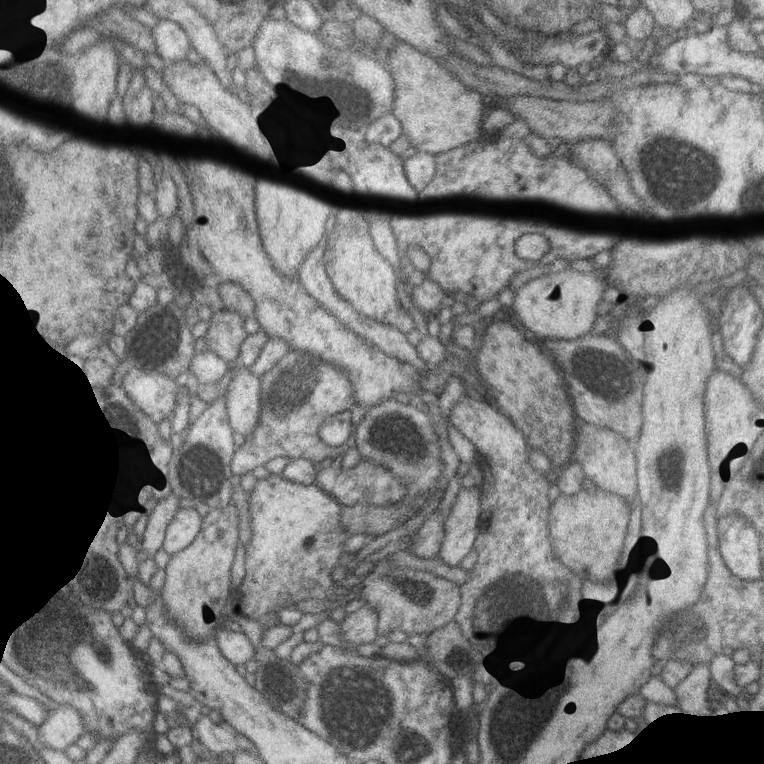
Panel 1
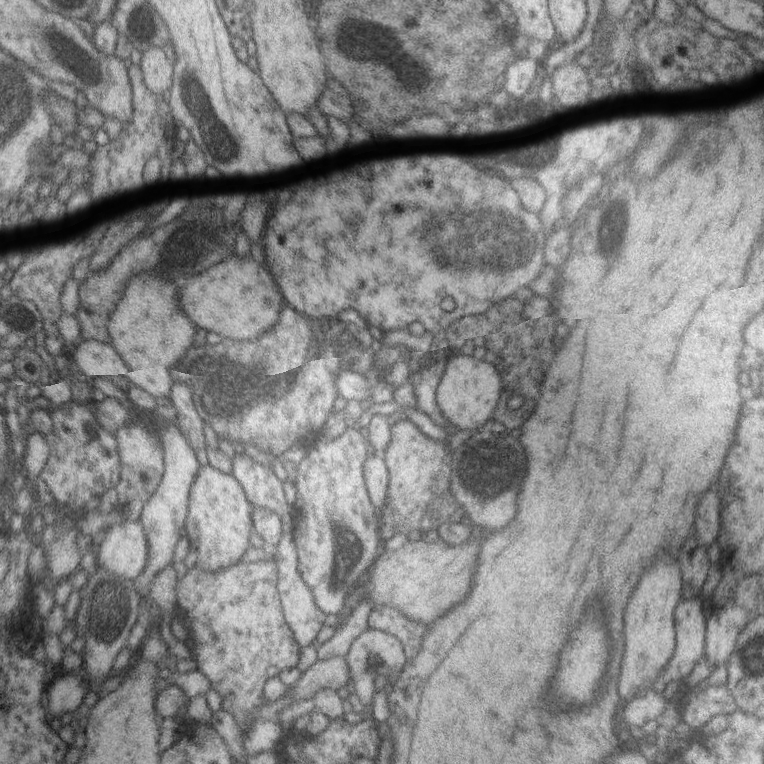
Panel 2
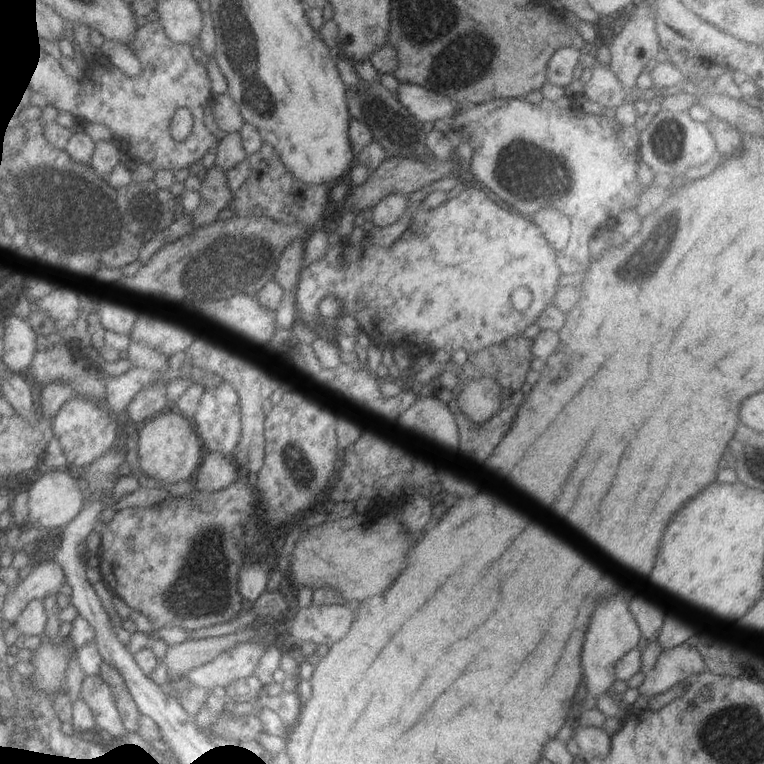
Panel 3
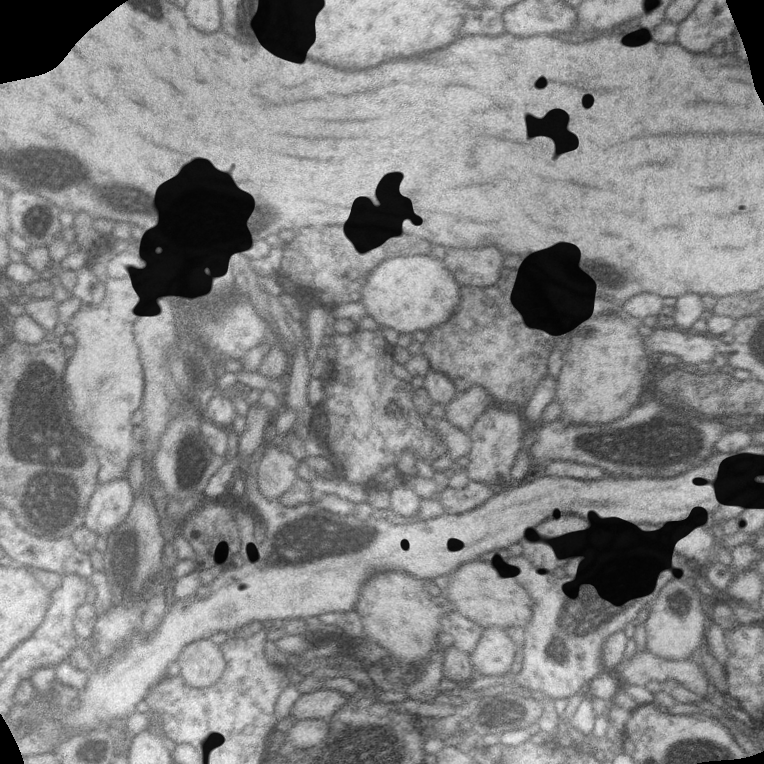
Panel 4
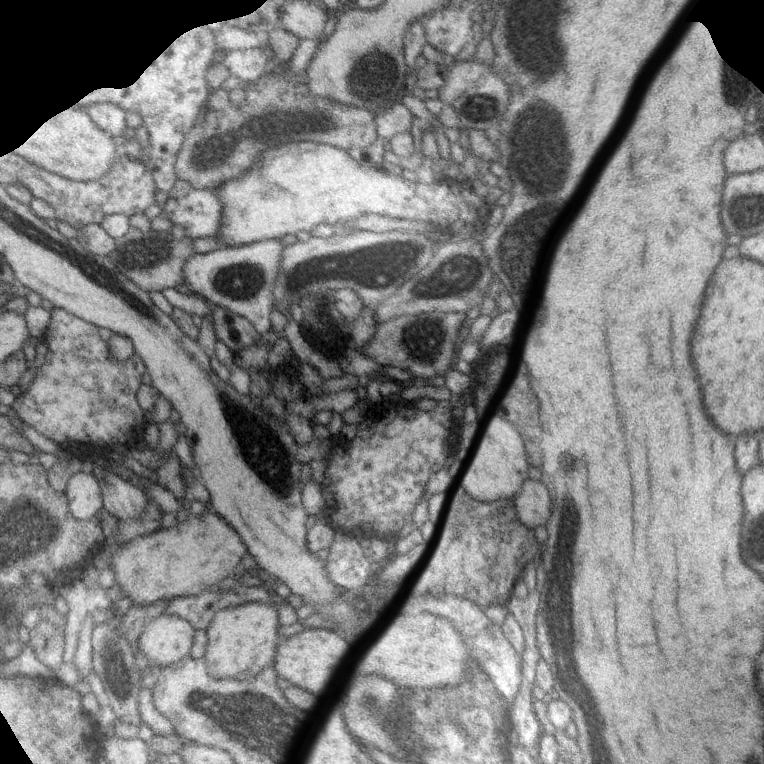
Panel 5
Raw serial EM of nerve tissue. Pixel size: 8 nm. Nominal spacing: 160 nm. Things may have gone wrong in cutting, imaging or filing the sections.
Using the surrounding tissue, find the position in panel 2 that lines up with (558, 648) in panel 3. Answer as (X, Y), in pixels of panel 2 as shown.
(598, 677)

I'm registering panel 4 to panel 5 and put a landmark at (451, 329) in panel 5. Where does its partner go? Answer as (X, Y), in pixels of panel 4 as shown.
(258, 304)

